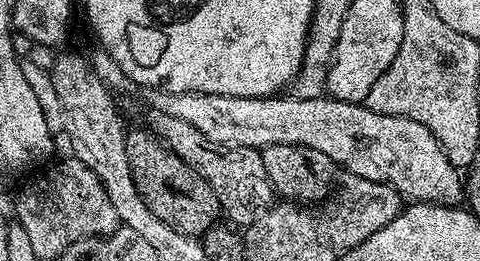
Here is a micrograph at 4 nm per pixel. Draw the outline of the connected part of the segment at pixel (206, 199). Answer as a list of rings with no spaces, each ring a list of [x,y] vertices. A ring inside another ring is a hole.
[[[149,129],[130,130],[126,135],[126,155],[130,165],[130,175],[148,208],[157,218],[164,220],[174,230],[179,230],[182,234],[191,236],[201,236],[205,234],[209,226],[215,225],[219,221],[220,207],[212,188],[184,160],[177,158],[170,150],[170,147],[159,142]]]

